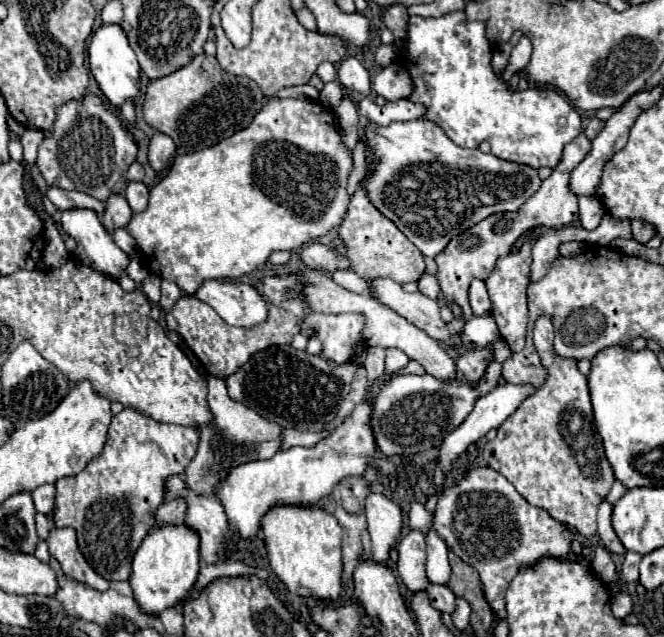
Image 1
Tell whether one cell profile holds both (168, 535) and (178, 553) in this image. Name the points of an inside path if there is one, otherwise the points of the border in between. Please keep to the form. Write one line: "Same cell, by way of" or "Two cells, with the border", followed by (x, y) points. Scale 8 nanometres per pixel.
Same cell, by way of (176, 544)

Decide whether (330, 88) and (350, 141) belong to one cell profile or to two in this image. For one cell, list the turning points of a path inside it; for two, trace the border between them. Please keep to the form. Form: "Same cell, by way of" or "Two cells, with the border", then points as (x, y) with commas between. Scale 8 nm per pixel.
Two cells, with the border (333, 110), (336, 109), (338, 105), (340, 105), (342, 99), (347, 94)

